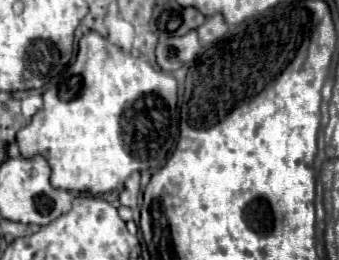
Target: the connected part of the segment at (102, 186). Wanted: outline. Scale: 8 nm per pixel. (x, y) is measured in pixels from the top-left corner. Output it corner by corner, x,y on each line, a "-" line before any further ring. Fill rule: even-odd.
88,32
86,36
82,36
76,62
68,66
62,82
56,88
48,88
44,92
42,110
38,110
32,116
30,124
16,134
22,158
46,158
52,168
50,182
54,188
92,196
124,186
128,176
136,170
162,168
176,138
178,114
174,76
152,68
144,56
132,56
122,52
98,32

